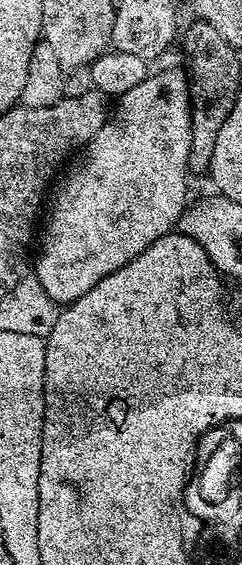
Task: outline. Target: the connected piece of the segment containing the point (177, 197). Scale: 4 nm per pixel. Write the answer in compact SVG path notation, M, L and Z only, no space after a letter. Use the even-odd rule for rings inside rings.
M160 71L149 74L148 78L142 81L142 85L134 85L125 95L119 96L115 100L116 112L109 114L105 118L102 129L83 148L84 164L76 167L64 179L64 184L60 187L60 196L56 199L56 204L52 207L52 212L48 215L48 220L43 220L42 231L44 227L44 236L39 236L38 247L40 243L40 252L34 255L34 274L37 281L42 285L42 289L58 305L67 305L73 303L82 293L94 289L102 277L114 273L122 265L126 265L134 257L138 257L154 241L158 241L163 235L169 234L177 226L180 215L183 214L188 198L188 167L192 158L192 109L190 106L190 95L186 90L186 75L180 71Z

